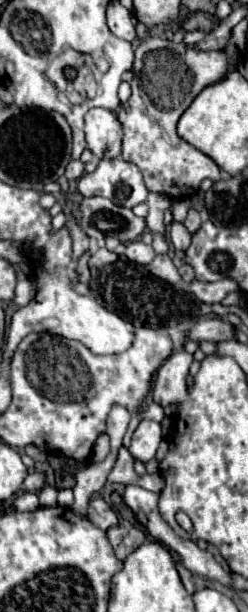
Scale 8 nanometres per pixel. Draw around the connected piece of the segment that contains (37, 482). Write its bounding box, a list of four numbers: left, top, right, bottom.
[22,472,48,492]

